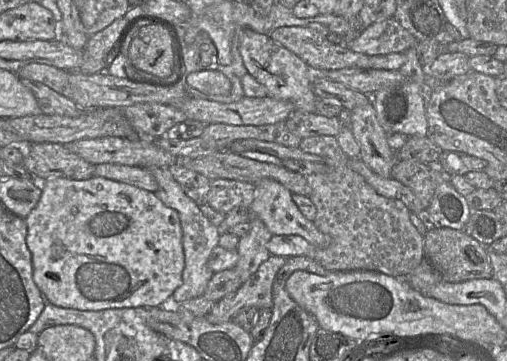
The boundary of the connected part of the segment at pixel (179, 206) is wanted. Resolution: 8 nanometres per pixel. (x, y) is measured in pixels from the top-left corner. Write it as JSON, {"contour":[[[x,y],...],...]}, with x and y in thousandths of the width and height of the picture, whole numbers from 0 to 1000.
{"contour":[[[294,465],[306,493],[312,524],[310,546],[333,576],[349,584],[359,632],[359,670],[365,706],[365,742],[359,759],[359,787],[343,806],[337,834],[359,839],[402,817],[406,795],[422,756],[410,740],[410,720],[420,690],[430,681],[434,645],[396,587],[394,573],[373,548],[357,515],[337,488],[331,465]]]}

